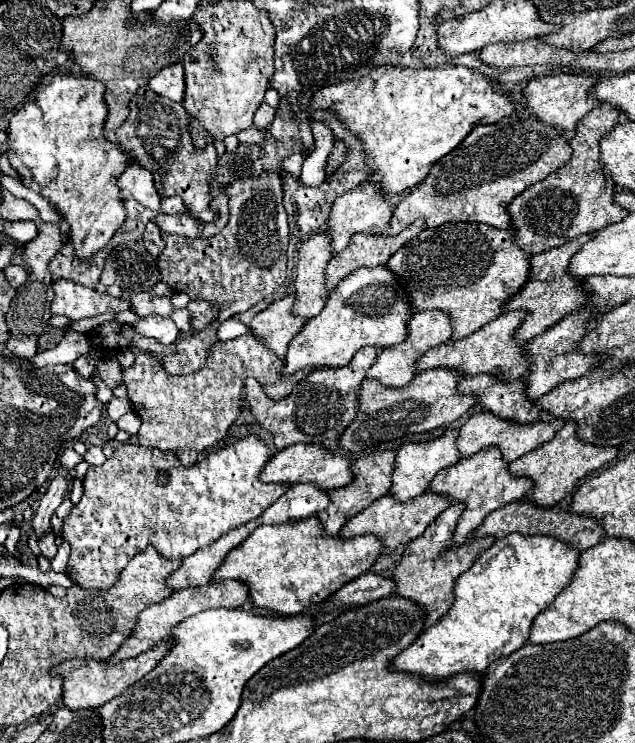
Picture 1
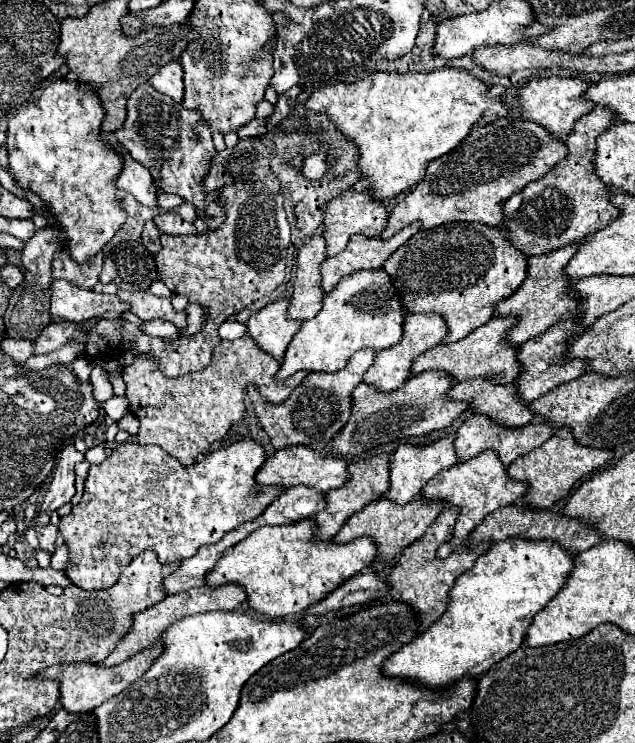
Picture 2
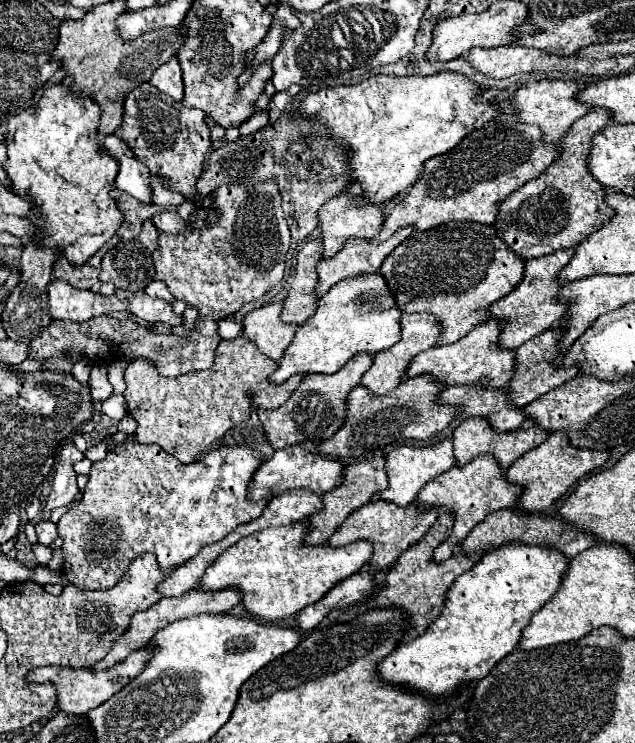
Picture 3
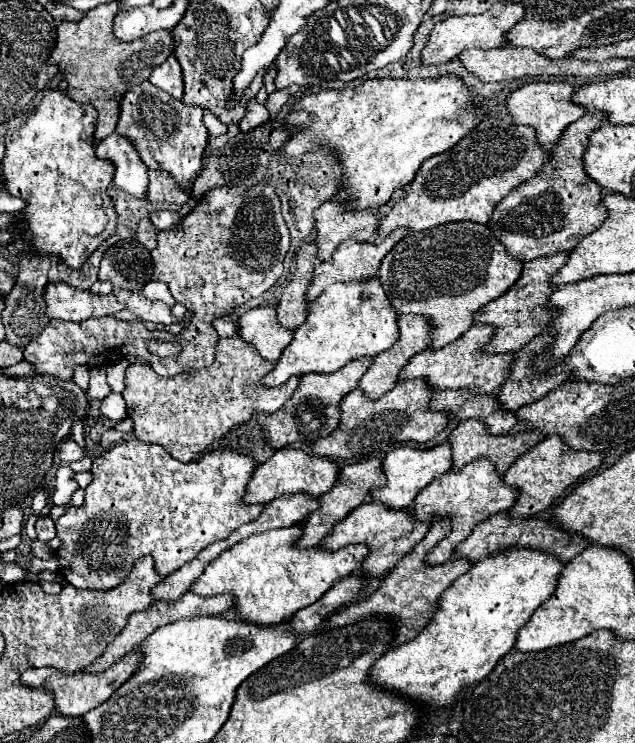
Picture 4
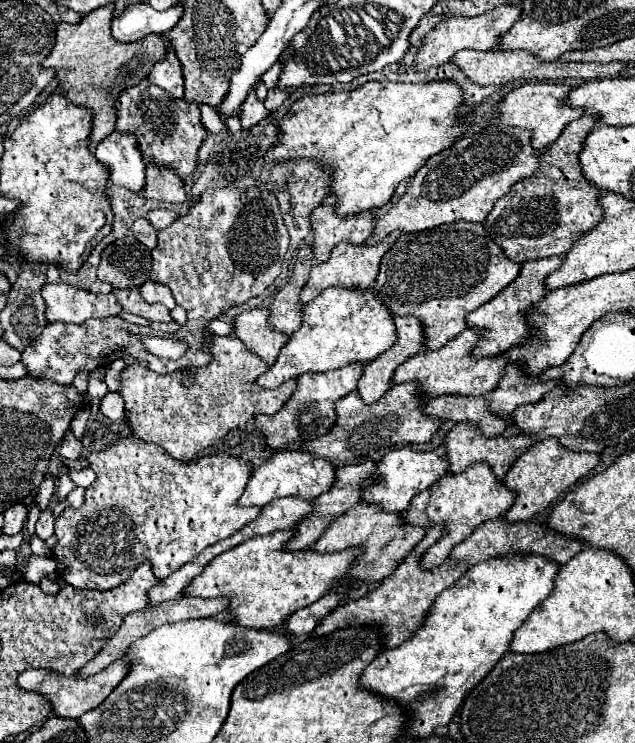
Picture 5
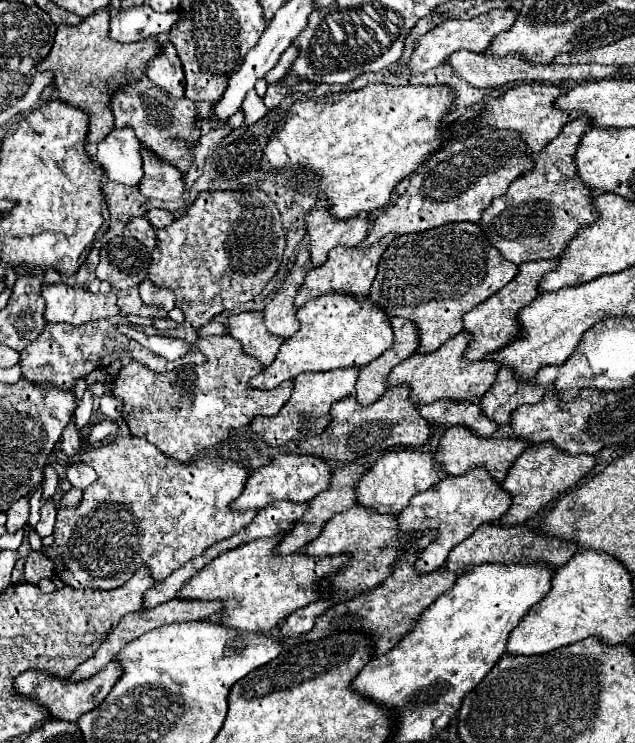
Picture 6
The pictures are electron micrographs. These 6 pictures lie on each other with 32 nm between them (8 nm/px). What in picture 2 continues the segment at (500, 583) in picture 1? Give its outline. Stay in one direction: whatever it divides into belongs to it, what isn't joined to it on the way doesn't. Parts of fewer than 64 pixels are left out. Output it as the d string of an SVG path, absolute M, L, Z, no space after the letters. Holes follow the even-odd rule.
M508 538L486 550L452 588L452 602L444 616L424 634L384 662L384 674L404 676L428 688L442 690L460 676L480 678L496 660L516 652L536 612L540 612L566 584L574 568L574 554L554 540Z

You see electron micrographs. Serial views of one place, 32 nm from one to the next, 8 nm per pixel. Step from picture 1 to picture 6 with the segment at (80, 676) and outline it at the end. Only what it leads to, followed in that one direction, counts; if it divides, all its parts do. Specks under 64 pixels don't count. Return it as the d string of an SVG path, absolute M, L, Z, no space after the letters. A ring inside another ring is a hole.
M110 662L106 668L102 668L96 676L88 678L88 680L80 680L80 682L70 682L68 678L56 678L48 672L40 672L40 670L30 670L30 672L22 672L16 680L14 680L14 688L16 692L24 694L24 696L34 696L38 698L38 702L42 706L46 706L50 710L50 716L56 720L70 720L76 722L82 714L90 712L92 708L96 708L98 704L102 704L102 700L108 696L110 688L116 684L116 680L120 680L122 672L120 672L120 664Z

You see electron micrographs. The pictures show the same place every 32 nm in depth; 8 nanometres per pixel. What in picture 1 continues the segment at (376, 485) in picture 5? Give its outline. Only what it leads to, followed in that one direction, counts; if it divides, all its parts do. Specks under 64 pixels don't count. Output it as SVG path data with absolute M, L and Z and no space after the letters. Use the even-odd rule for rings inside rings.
M458 428L456 430L446 430L442 436L438 436L434 440L406 442L404 446L400 446L398 456L396 456L396 468L394 468L394 474L392 474L394 484L392 484L390 494L396 496L396 500L400 500L400 502L408 502L414 496L424 494L428 484L432 482L432 478L438 474L438 470L448 468L448 466L452 466L460 460L456 440L458 440Z

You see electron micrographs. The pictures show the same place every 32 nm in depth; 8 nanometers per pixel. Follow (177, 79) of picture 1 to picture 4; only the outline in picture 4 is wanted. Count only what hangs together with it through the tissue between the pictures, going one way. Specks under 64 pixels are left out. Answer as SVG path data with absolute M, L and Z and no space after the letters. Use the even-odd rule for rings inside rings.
M174 54L164 64L160 64L160 66L154 68L154 72L150 76L150 82L154 86L158 86L160 90L168 92L172 98L182 100L182 94L184 94L182 70L180 70L180 64L178 64L178 60L176 60Z

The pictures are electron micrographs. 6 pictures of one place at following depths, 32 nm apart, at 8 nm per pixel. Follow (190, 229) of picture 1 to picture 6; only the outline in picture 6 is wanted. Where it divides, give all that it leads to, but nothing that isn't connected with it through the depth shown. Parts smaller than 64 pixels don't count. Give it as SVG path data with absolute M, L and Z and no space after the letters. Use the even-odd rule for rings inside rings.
M152 208L152 210L148 210L146 218L148 218L148 222L150 222L154 228L166 228L166 226L170 226L170 224L174 222L174 212Z

